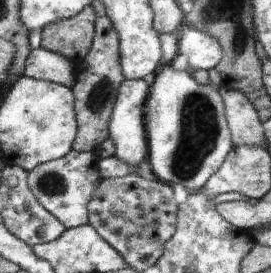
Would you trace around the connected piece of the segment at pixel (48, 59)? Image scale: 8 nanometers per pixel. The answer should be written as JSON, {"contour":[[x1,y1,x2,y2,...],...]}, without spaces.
{"contour":[[45,48,32,50,24,75,37,80,57,83,71,88,76,81,76,68,65,56,49,52]]}

